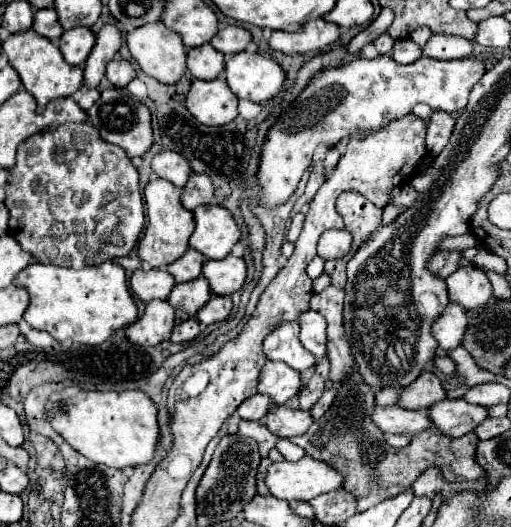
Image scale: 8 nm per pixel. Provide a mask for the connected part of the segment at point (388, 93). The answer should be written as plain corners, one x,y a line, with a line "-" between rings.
387,55
371,61
361,57
353,59
349,65
325,69
311,79
307,89
269,131
257,173
263,187
263,203
273,207
293,195
303,171
311,165
313,151
319,143
325,141
327,145
337,145
355,129
379,129
385,123
411,113
417,103
427,103
435,111
461,111
467,105
469,91
485,71
487,63
481,57
449,61
421,57
411,65
399,65

